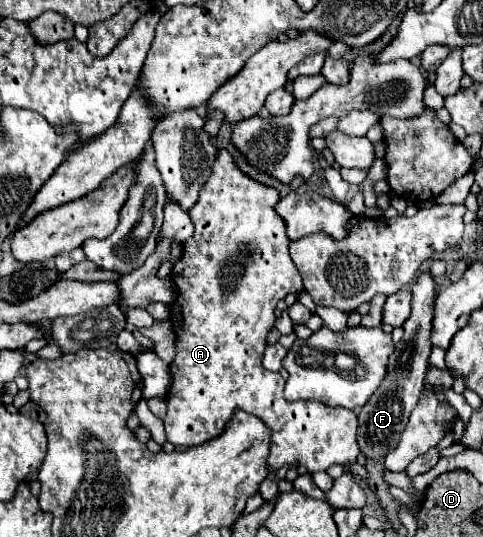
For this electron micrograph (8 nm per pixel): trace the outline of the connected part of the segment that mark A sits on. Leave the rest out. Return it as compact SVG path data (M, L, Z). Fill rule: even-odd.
M218 149L216 153L216 159L214 159L214 165L212 165L212 173L206 181L206 185L200 189L200 197L196 201L196 205L188 211L192 223L194 223L194 235L184 241L184 251L180 255L180 259L174 263L172 267L172 273L170 277L174 277L174 285L178 289L178 297L176 301L170 305L170 321L172 321L172 327L176 331L176 357L170 365L170 371L172 371L172 387L168 391L168 413L164 417L164 427L166 427L166 437L172 445L184 445L184 447L192 447L192 445L200 445L204 441L210 441L214 437L218 437L218 433L224 431L224 425L226 421L232 417L234 409L242 409L242 411L248 411L250 415L256 415L260 417L268 427L272 427L272 451L270 451L270 471L272 469L278 469L280 465L286 465L286 463L300 463L304 465L310 473L312 471L326 471L330 465L334 463L340 463L340 465L350 465L356 461L356 457L362 453L360 451L360 445L358 445L358 419L356 419L356 413L354 411L348 411L344 407L330 407L330 405L324 405L320 401L286 401L284 399L284 379L280 373L272 373L268 369L262 367L262 353L266 349L266 335L268 331L272 329L274 325L274 309L276 309L276 303L280 299L284 299L288 293L302 293L304 287L302 287L302 277L298 273L298 269L294 267L290 255L288 255L288 245L290 245L290 239L288 239L288 233L286 233L286 223L284 219L276 213L274 205L280 201L280 193L276 187L268 187L268 185L262 185L258 183L256 179L248 177L246 173L242 173L236 165L236 161L232 159L232 155L228 153L228 149Z

